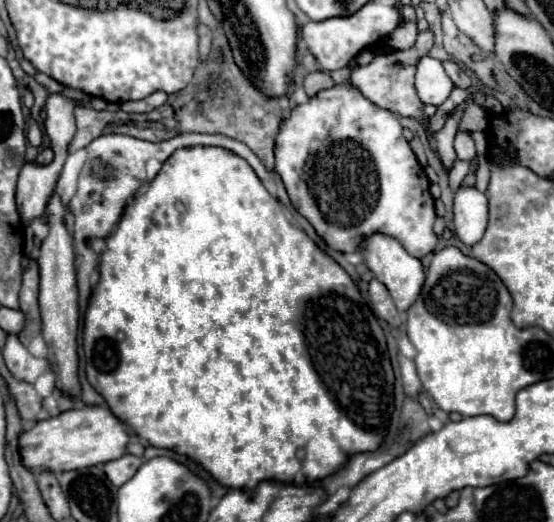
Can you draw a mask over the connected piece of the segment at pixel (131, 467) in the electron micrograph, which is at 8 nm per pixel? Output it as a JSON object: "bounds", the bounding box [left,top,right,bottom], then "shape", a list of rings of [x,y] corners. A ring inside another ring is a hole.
{"bounds":[105,455,143,487],"shape":[[[123,455],[119,459],[113,459],[109,463],[105,463],[105,473],[107,473],[107,479],[119,487],[123,483],[127,483],[139,469],[139,465],[143,463],[141,457],[135,457],[135,455]]]}

